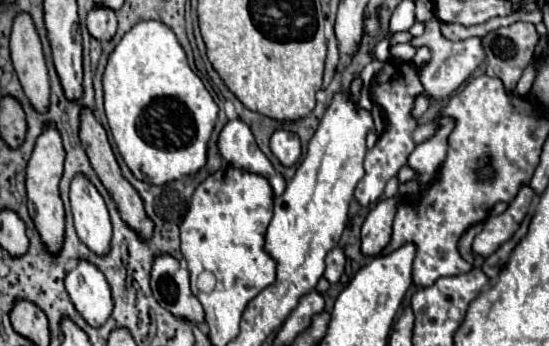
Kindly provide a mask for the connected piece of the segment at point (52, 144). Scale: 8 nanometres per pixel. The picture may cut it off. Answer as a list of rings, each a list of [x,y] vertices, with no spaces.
[[[48,122],[44,132],[38,136],[32,158],[28,162],[26,170],[26,190],[28,190],[28,212],[42,236],[42,242],[46,242],[48,250],[58,250],[62,246],[62,234],[64,234],[64,206],[60,198],[60,178],[64,172],[64,158],[66,150],[62,144],[62,136],[54,122]]]

